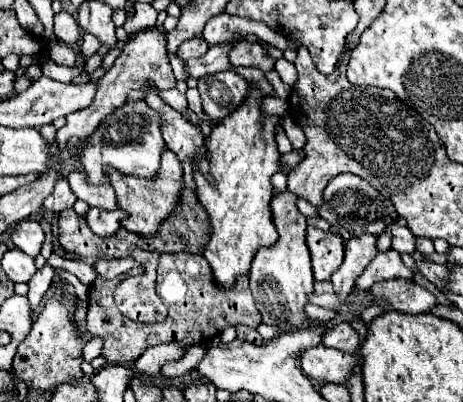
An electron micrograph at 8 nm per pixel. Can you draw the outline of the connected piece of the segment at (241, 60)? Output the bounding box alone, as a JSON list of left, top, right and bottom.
[228,40,274,72]

